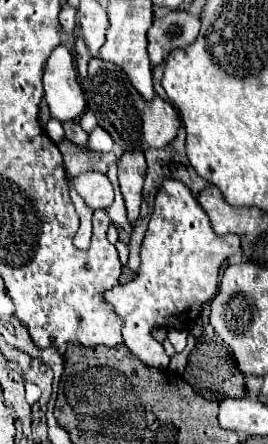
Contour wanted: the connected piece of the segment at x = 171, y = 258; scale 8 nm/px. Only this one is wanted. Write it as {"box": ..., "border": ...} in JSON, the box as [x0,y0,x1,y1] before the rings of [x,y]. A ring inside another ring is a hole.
{"box":[104,180,240,370],"border":[[[164,180],[156,194],[154,214],[148,224],[148,232],[142,244],[142,266],[138,276],[128,284],[116,284],[104,298],[124,320],[124,344],[146,366],[166,370],[170,356],[162,344],[152,338],[154,326],[170,326],[186,330],[200,316],[200,308],[218,290],[220,266],[226,258],[240,250],[240,238],[236,234],[214,234],[208,216],[196,202],[196,196],[176,180]]]}

